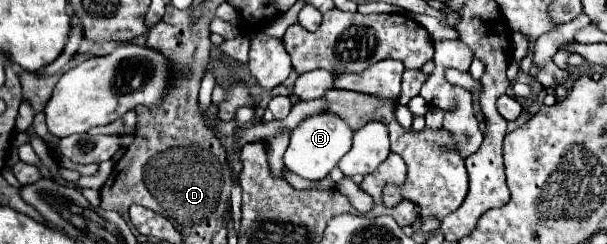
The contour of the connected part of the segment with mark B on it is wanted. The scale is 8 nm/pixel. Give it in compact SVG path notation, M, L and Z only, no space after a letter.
M330 111L310 115L292 131L292 139L290 139L290 145L288 145L286 155L284 155L284 165L292 173L296 173L304 179L320 181L350 151L352 135L354 135L354 131L344 123L344 119L340 119L338 115L332 115Z

